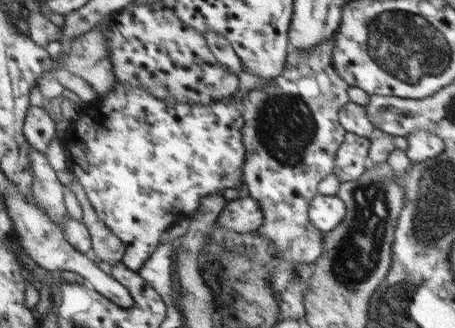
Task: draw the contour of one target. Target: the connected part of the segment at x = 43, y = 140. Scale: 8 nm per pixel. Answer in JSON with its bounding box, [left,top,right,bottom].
[23,106,56,154]

